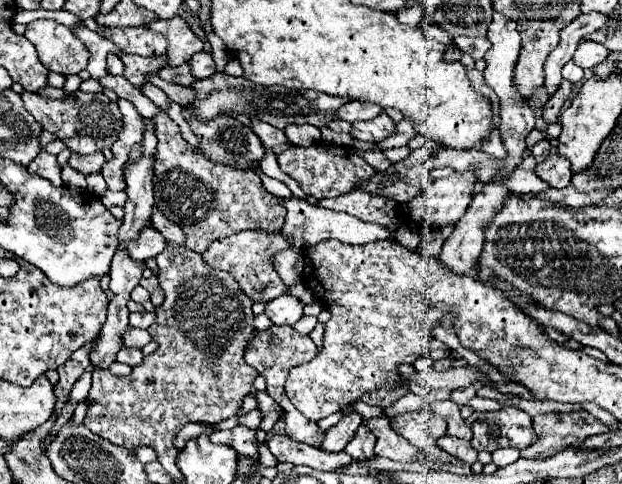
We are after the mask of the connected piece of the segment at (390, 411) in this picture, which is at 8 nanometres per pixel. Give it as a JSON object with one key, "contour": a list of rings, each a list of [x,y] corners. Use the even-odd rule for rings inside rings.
{"contour":[[[409,392],[408,395],[404,395],[398,403],[394,403],[392,407],[388,407],[388,409],[386,409],[386,415],[388,415],[390,419],[394,419],[396,415],[400,415],[400,413],[404,413],[404,411],[416,411],[421,409],[423,403],[424,399],[422,399],[420,395]]]}

